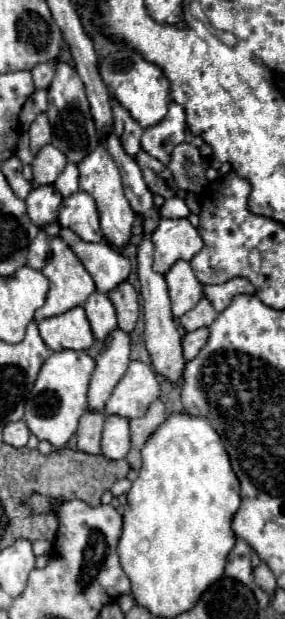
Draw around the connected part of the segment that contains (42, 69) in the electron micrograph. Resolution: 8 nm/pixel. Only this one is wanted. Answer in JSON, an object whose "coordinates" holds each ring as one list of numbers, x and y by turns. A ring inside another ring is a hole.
{"coordinates":[[40,63,32,69,32,77,34,77,34,85,36,89,48,89,52,77,54,77,54,63]]}

